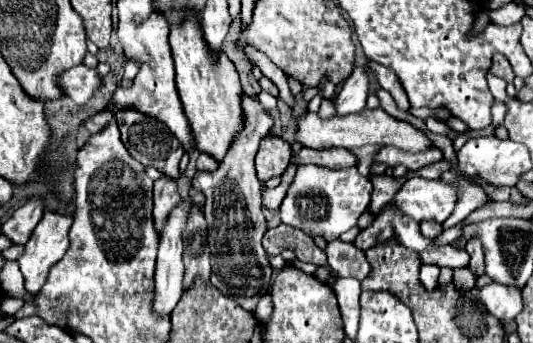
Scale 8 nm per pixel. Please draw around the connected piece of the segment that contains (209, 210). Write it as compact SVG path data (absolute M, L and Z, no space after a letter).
M244 108L246 122L244 128L234 136L226 158L218 164L216 172L206 176L194 176L192 186L206 196L204 216L208 222L208 238L212 248L212 284L226 296L234 298L246 312L254 312L258 300L268 294L272 268L268 256L262 248L262 236L266 228L266 218L262 214L262 186L256 176L254 156L258 142L272 134L274 120L266 110Z

